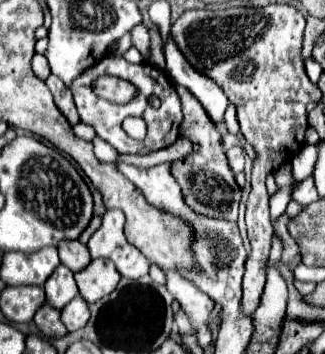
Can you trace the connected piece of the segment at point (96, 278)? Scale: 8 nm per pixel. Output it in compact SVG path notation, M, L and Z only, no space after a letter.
M93 259L83 271L75 273L79 293L87 303L95 303L109 295L117 287L119 279L121 275L109 259Z

